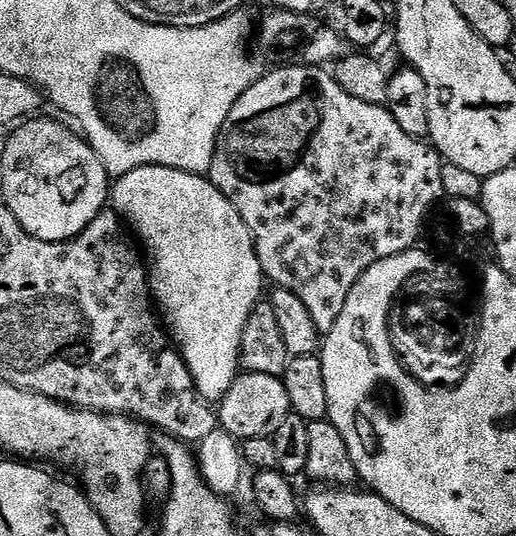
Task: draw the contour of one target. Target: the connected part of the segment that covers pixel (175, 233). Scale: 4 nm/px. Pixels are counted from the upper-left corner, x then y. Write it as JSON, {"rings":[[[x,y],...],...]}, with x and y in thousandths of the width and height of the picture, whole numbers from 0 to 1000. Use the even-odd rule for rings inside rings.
{"rings":[[[275,310],[248,325],[229,326],[213,349],[211,377],[223,397],[260,431],[266,444],[266,435],[269,435],[271,446],[267,444],[267,450],[281,461],[281,474],[289,483],[289,524],[297,562],[322,614],[328,618],[329,629],[335,632],[337,644],[345,647],[355,670],[362,675],[362,685],[378,705],[390,739],[403,746],[430,746],[467,696],[471,616],[479,610],[479,601],[486,593],[486,584],[494,580],[494,573],[504,569],[502,547],[510,541],[510,526],[514,528],[514,513],[494,468],[494,446],[486,440],[486,427],[475,418],[475,410],[463,401],[455,382],[424,356],[415,340],[403,336],[395,326],[368,325],[357,317],[328,313],[326,310]]]}

